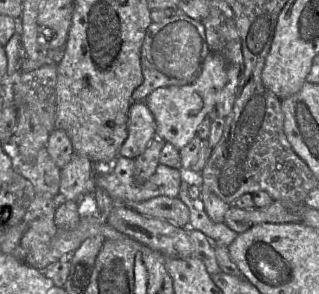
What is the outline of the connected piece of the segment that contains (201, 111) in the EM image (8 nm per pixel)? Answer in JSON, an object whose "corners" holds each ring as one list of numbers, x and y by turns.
{"corners":[[215,52,206,56,200,75,191,84,162,87,151,92,145,99,156,122,156,136,180,150,196,135,196,130,206,115,215,108,217,95,227,81,226,62]]}

